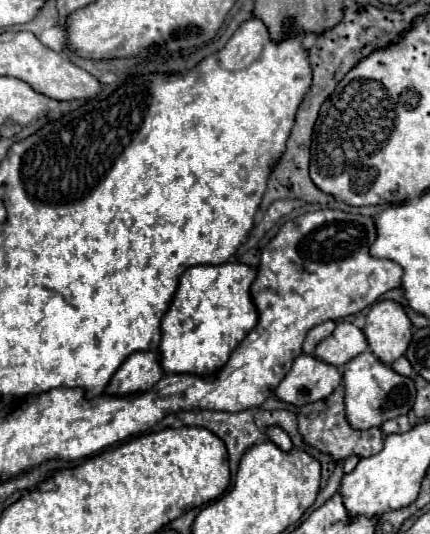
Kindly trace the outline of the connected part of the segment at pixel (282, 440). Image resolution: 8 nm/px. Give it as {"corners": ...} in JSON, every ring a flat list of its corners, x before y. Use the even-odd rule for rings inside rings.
{"corners":[[268,427,266,429,266,435,270,441,274,441,280,449,292,449,292,441,290,437,286,435,286,431,282,427]]}

